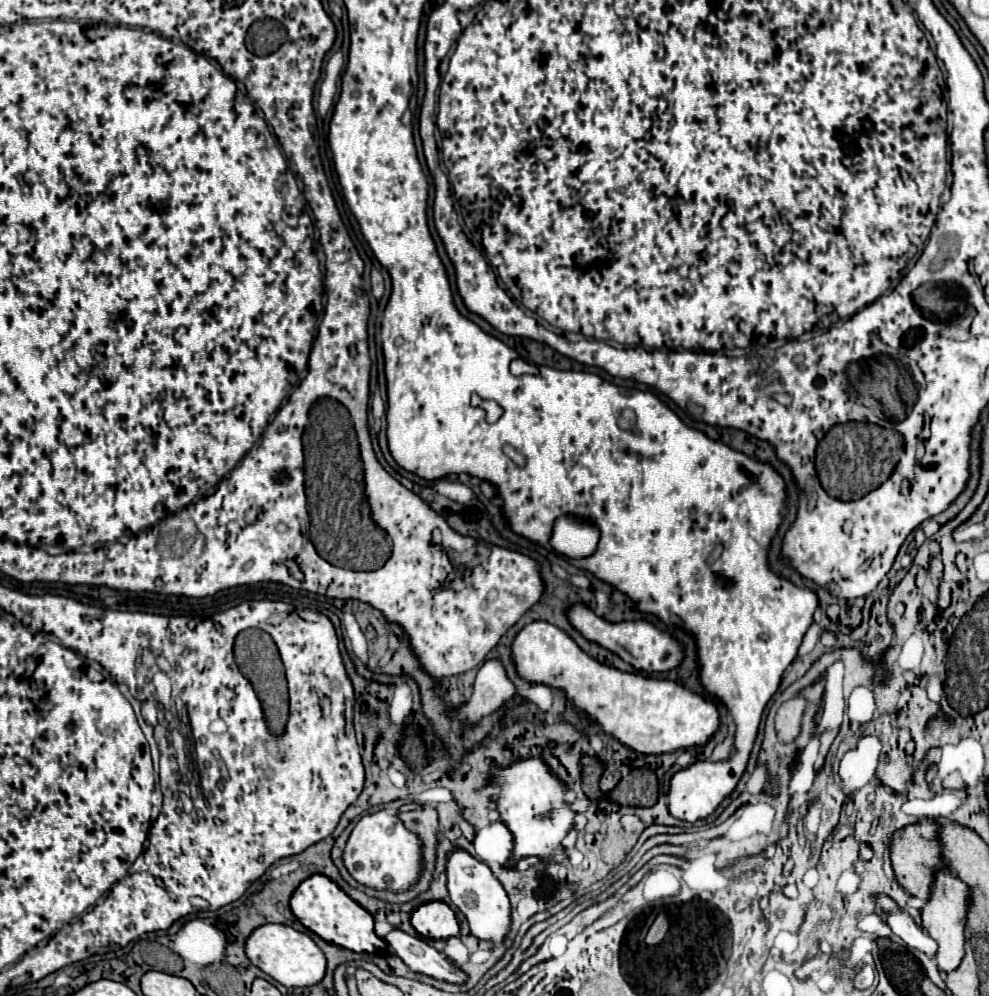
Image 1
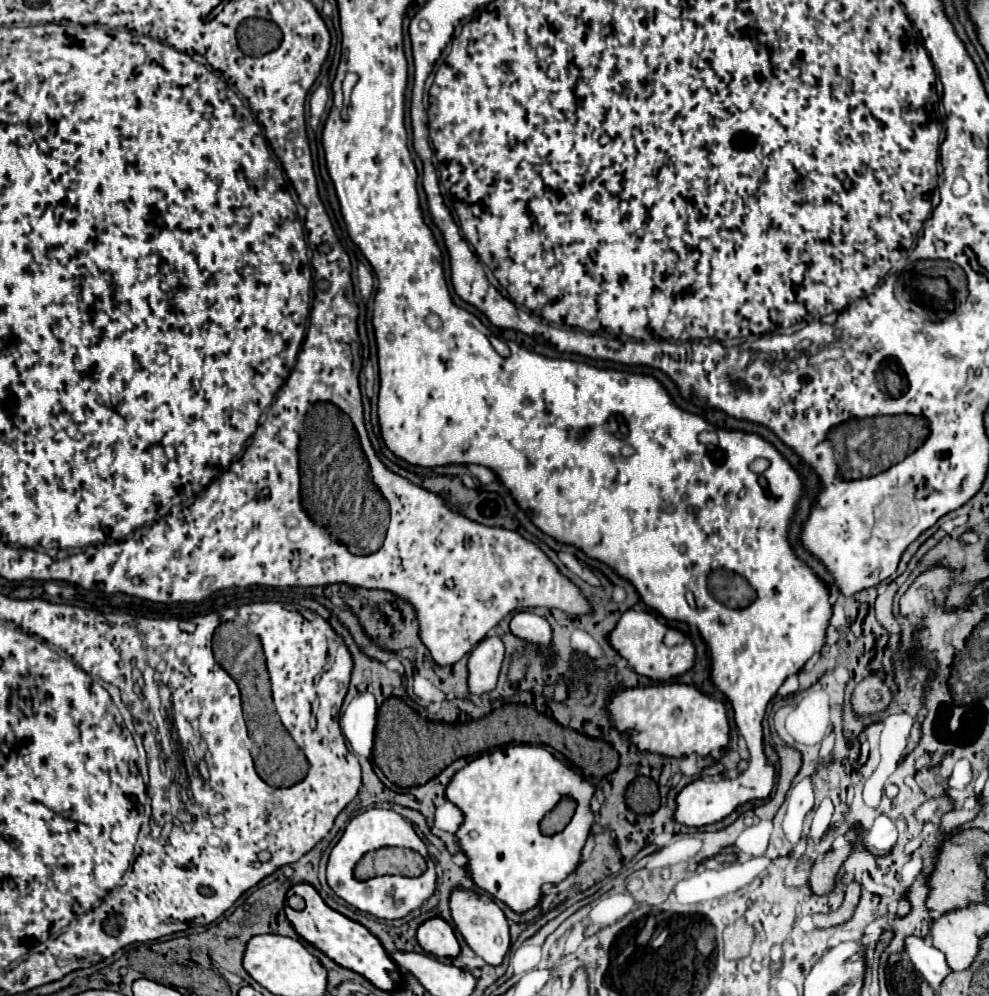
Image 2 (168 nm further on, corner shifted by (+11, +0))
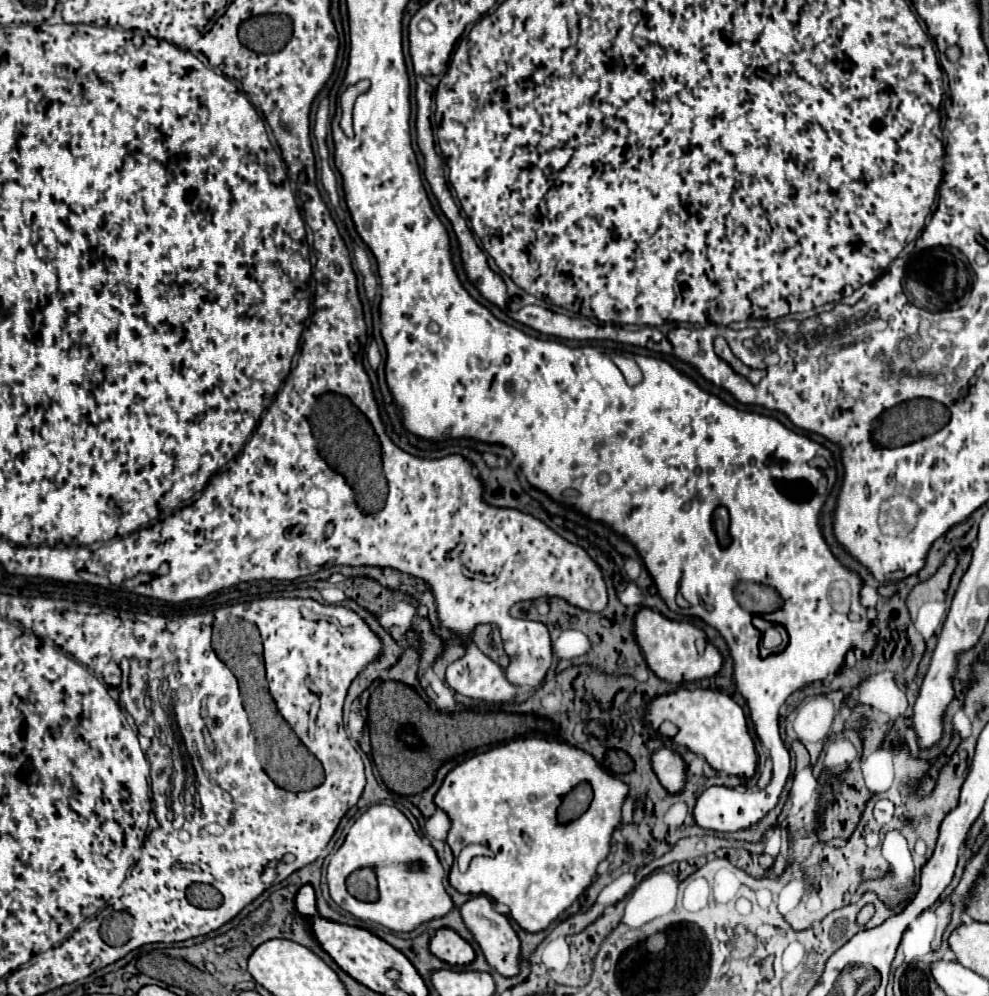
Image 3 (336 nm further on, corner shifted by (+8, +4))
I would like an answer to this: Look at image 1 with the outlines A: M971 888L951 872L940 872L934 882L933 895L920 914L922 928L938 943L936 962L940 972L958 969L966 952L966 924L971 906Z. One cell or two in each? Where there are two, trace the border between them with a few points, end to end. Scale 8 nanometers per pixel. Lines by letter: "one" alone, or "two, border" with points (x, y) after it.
A: one

